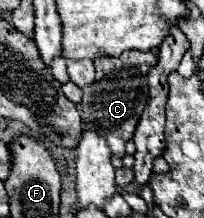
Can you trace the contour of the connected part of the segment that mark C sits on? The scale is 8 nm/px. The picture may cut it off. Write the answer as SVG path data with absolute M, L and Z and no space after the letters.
M124 52L118 58L98 56L94 58L96 80L82 88L82 102L78 104L84 130L92 130L106 138L114 156L122 158L124 144L132 138L134 126L146 106L146 74L150 66L156 64L156 56L152 52Z

